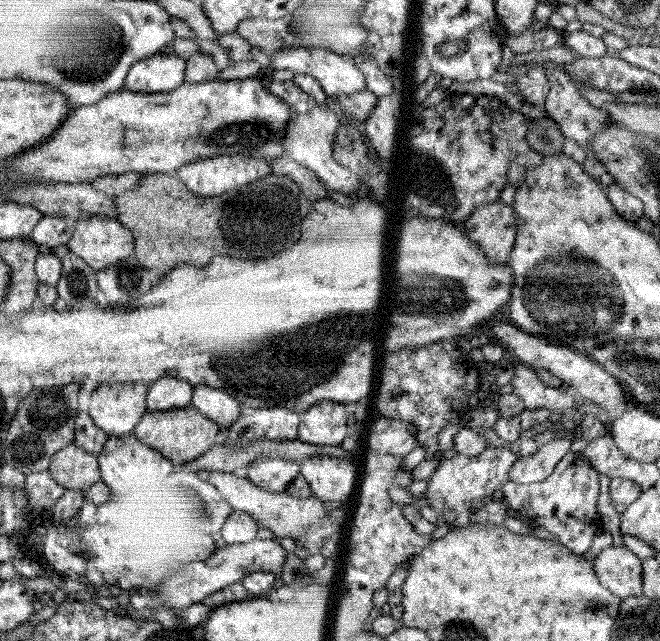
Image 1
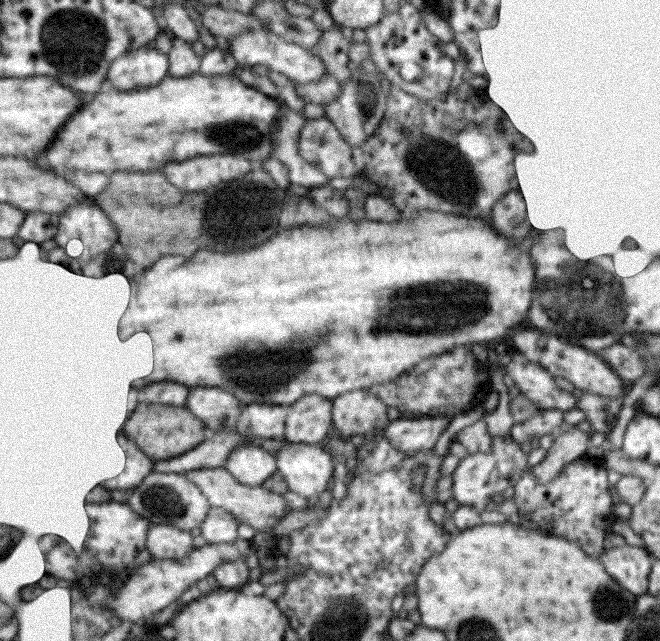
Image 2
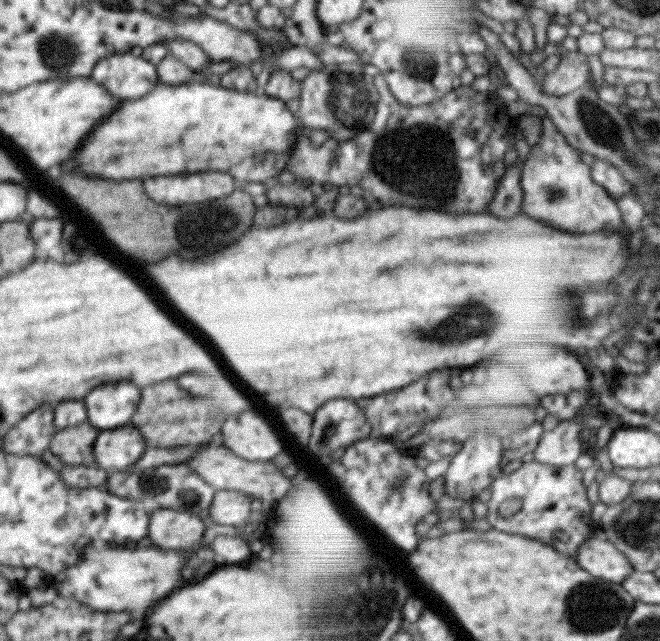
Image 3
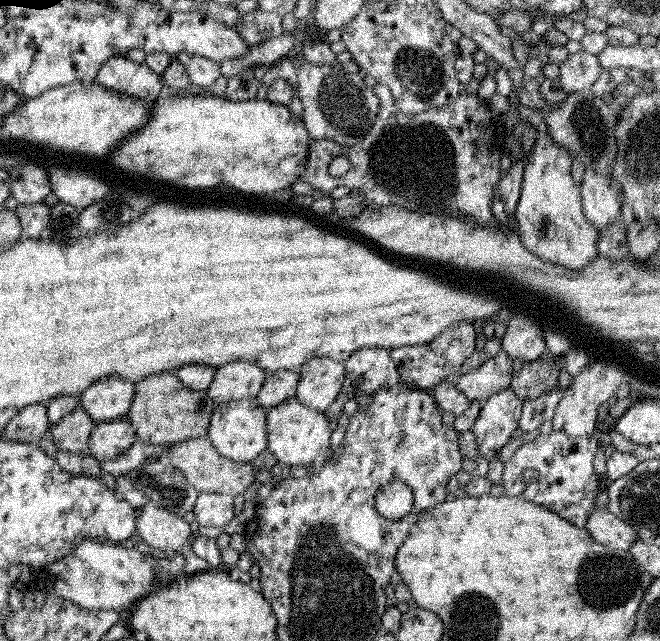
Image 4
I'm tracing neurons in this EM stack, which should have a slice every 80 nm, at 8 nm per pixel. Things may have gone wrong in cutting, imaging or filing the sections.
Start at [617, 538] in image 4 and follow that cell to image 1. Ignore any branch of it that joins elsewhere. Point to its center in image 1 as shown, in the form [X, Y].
[618, 569]

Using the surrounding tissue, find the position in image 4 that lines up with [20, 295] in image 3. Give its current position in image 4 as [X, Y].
[14, 283]

